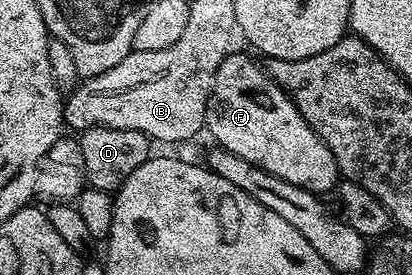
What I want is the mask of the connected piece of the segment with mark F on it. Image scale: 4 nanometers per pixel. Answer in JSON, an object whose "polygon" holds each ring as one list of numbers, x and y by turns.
{"polygon":[[229,52,222,59,218,71,214,75,212,90,208,96,208,115,206,118,207,132,212,132,212,137,217,146,232,153,236,157,246,159,252,165,265,169,270,175,278,175,278,179,286,179,286,183,294,183,294,187,302,187,317,195,325,195,337,188,342,174,330,147,322,143,322,139,302,119,298,107,288,98,287,93,273,77,268,75,267,68,255,61,255,56,247,57,244,53]]}

